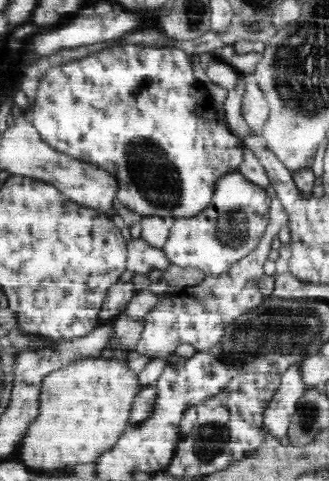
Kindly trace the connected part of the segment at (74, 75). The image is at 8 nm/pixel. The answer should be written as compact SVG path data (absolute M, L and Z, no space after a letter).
M125 44L108 46L87 57L69 61L69 65L61 64L49 68L38 82L31 122L39 132L40 138L54 150L70 155L72 158L97 164L111 171L119 179L117 198L130 210L143 216L161 216L169 222L181 216L195 215L203 207L207 207L212 198L214 183L219 176L237 170L243 159L241 139L228 130L224 120L219 118L213 97L208 94L204 84L195 78L188 55L180 48L150 47L142 44Z

